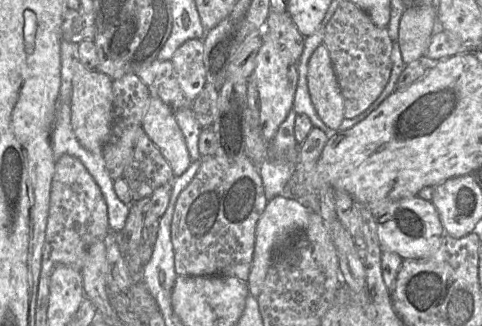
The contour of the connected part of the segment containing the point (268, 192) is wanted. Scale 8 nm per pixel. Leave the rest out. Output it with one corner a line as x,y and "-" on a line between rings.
265,160
259,166
259,173
263,181
265,196
267,200
282,195
286,187
297,171
297,162
288,163
283,161

